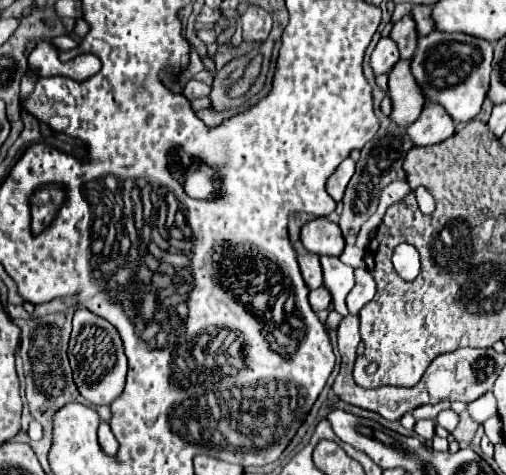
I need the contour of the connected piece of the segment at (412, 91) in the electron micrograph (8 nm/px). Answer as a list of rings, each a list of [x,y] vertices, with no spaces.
[[[400,59],[390,71],[388,95],[392,99],[392,115],[390,119],[402,127],[412,125],[424,109],[426,99],[422,99],[422,91],[418,91],[418,83],[414,83],[414,75],[410,71],[410,59]]]

